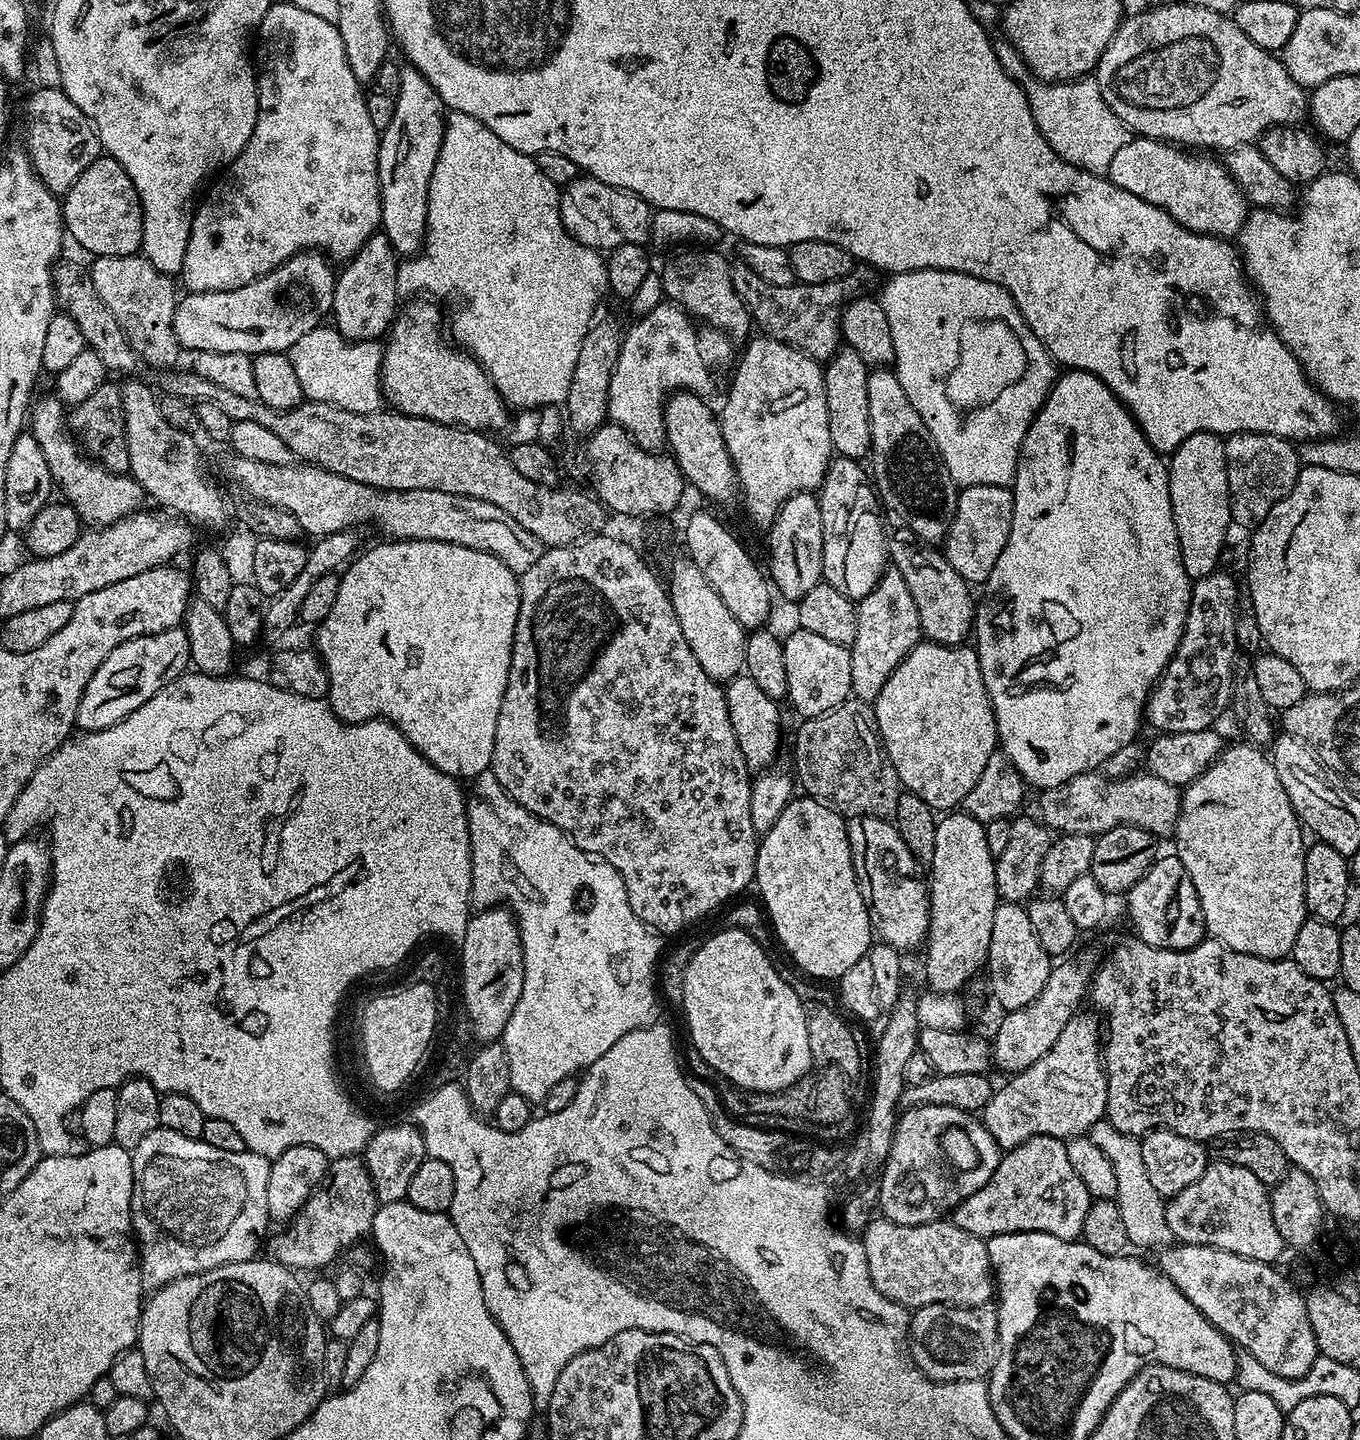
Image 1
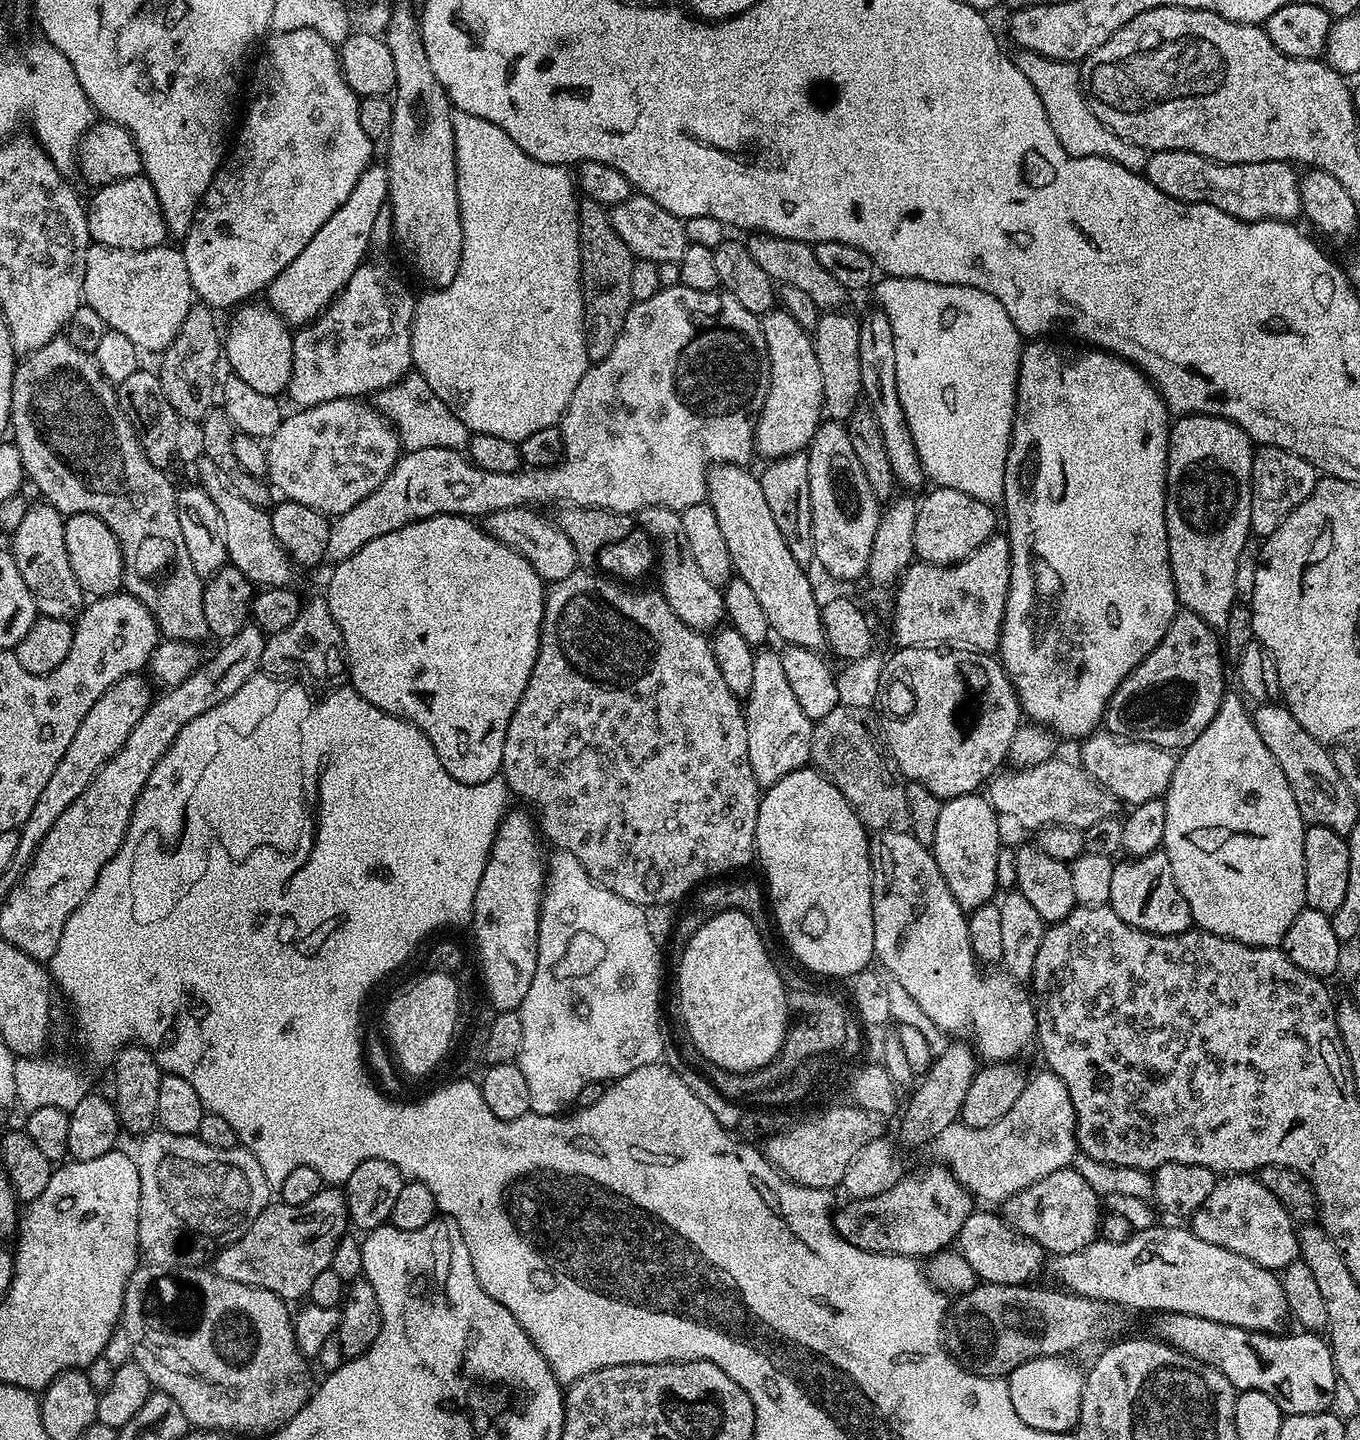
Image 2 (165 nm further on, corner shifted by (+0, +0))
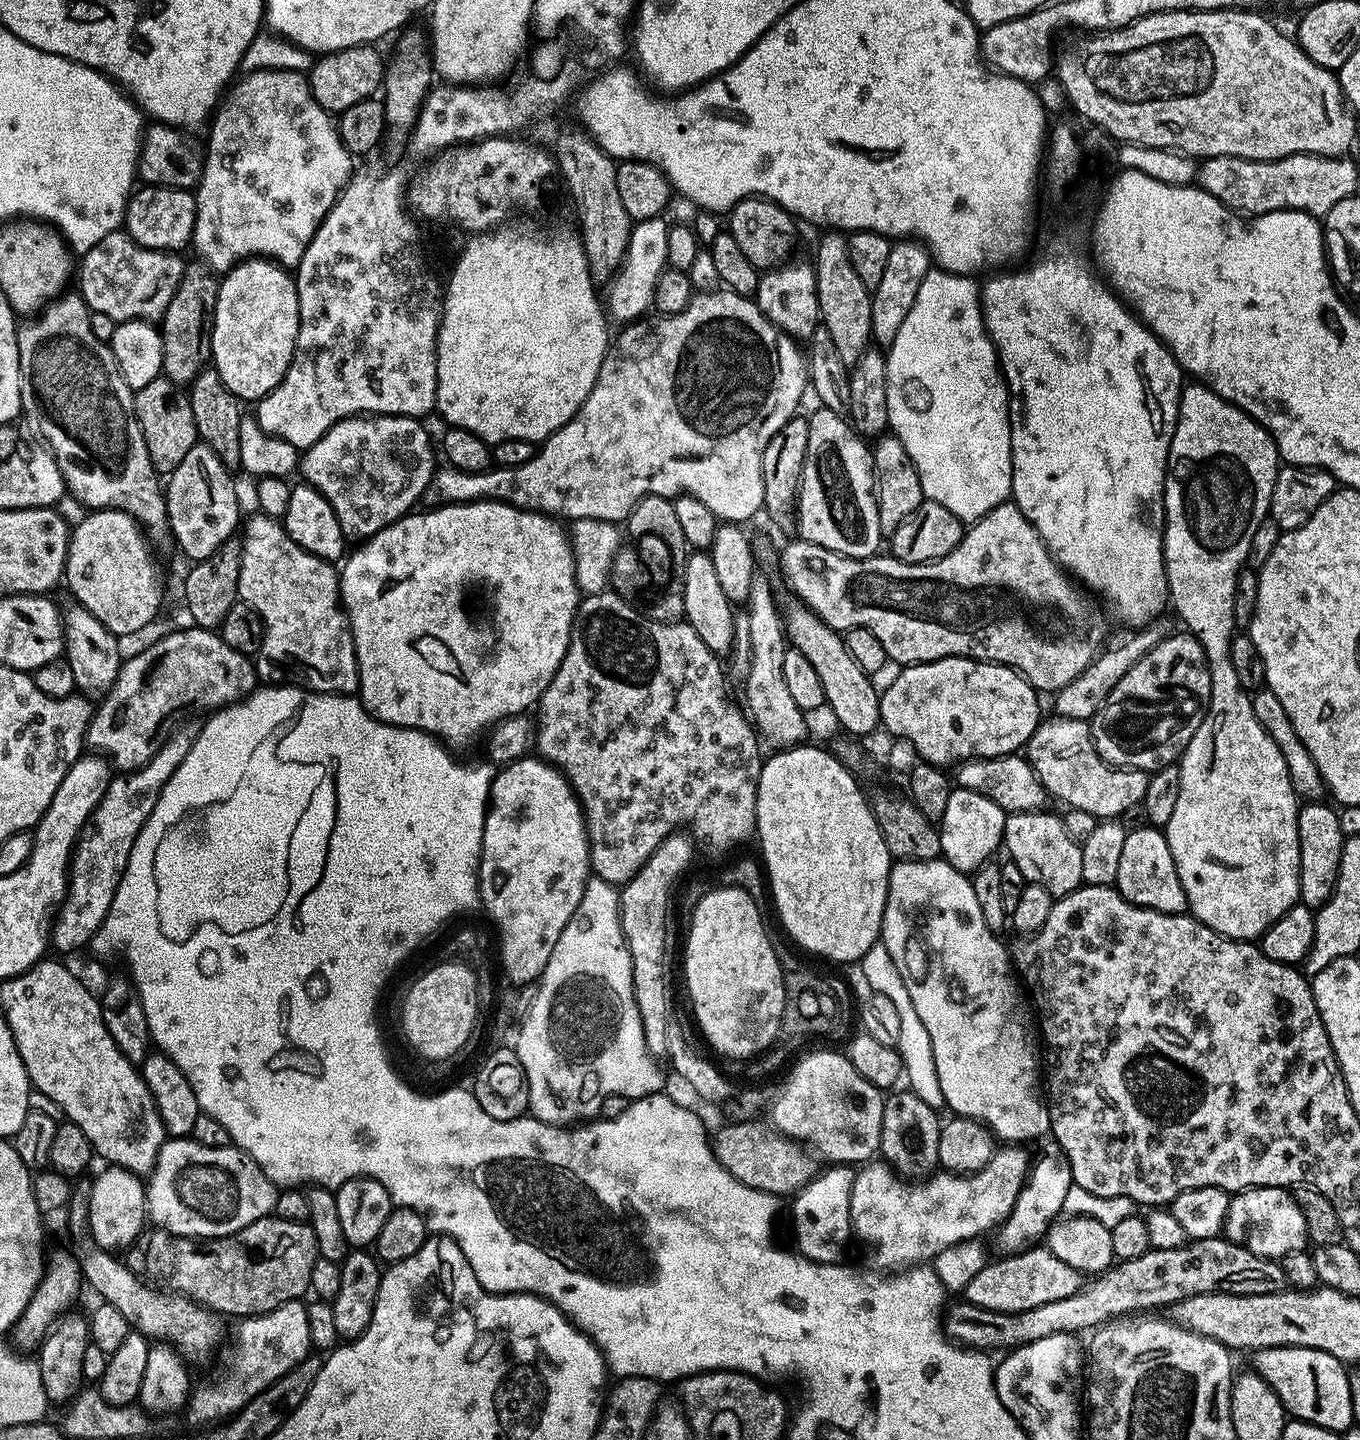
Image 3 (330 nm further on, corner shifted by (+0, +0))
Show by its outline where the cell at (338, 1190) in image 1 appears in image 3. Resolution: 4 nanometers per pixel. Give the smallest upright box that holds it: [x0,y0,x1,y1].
[127,1214,318,1318]

